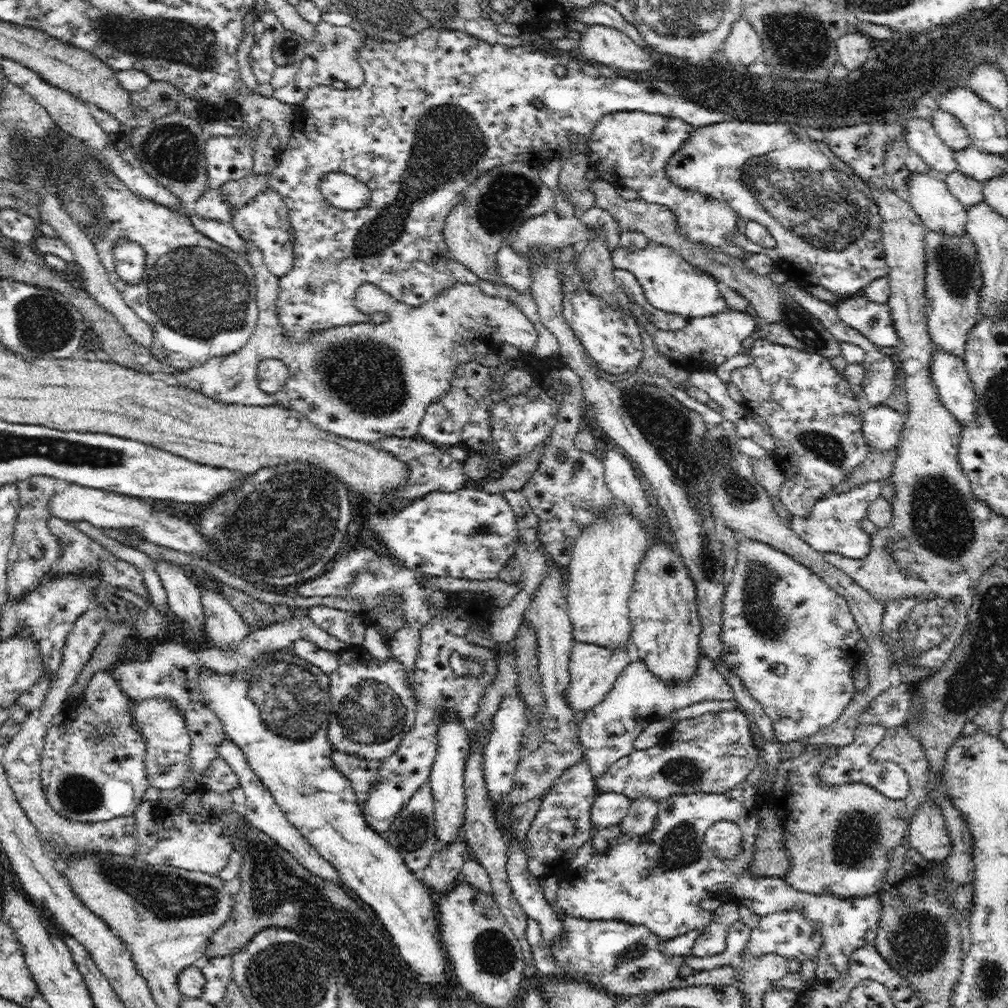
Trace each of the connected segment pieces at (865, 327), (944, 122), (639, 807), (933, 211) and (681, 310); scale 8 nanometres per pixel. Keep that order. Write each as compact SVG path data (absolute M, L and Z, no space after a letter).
M863 292L843 298L836 304L842 322L864 334L878 346L897 346L898 335L891 317L891 308L872 302Z
M936 109L930 121L940 139L954 152L961 151L971 144L970 136L968 136L964 125L950 112Z
M638 797L631 801L628 814L619 824L622 834L628 837L640 837L648 834L654 828L657 818L658 802L650 797Z
M927 172L912 174L907 192L912 208L927 229L948 235L966 232L968 208L948 190L945 180L932 178Z
M649 241L644 250L630 252L620 245L611 252L611 255L615 268L628 270L638 279L640 287L644 289L644 297L652 307L688 319L714 316L728 308L716 279L686 262L677 250L669 246Z

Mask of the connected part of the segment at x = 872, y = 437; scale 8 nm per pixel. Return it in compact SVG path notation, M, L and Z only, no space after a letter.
M885 404L872 406L864 412L862 433L868 447L881 452L897 450L904 430L905 417Z

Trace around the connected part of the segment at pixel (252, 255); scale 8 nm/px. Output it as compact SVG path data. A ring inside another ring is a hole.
M244 240L244 256L255 272L257 282L257 305L259 317L255 333L246 346L232 354L208 359L205 364L191 370L178 372L173 376L178 385L190 391L198 391L212 399L228 405L277 406L302 414L326 432L346 436L352 440L378 444L382 438L412 438L419 434L422 417L432 402L440 402L450 392L456 367L472 362L474 354L484 355L498 352L501 344L512 344L524 352L532 349L542 338L535 324L521 311L521 308L504 297L492 297L482 293L475 284L454 283L435 294L420 306L396 302L395 298L372 283L362 283L355 292L355 304L362 312L374 314L384 312L386 322L358 322L342 324L336 328L322 330L306 342L289 338L277 315L279 277L272 274L263 261L263 252L251 241ZM282 362L289 371L286 385L275 394L262 393L258 387L258 371L261 365Z

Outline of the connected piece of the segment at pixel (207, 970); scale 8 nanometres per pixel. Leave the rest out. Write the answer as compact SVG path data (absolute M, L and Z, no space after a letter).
M216 957L199 963L206 984L201 996L206 1002L216 1005L223 1001L228 984L232 982L231 957Z

